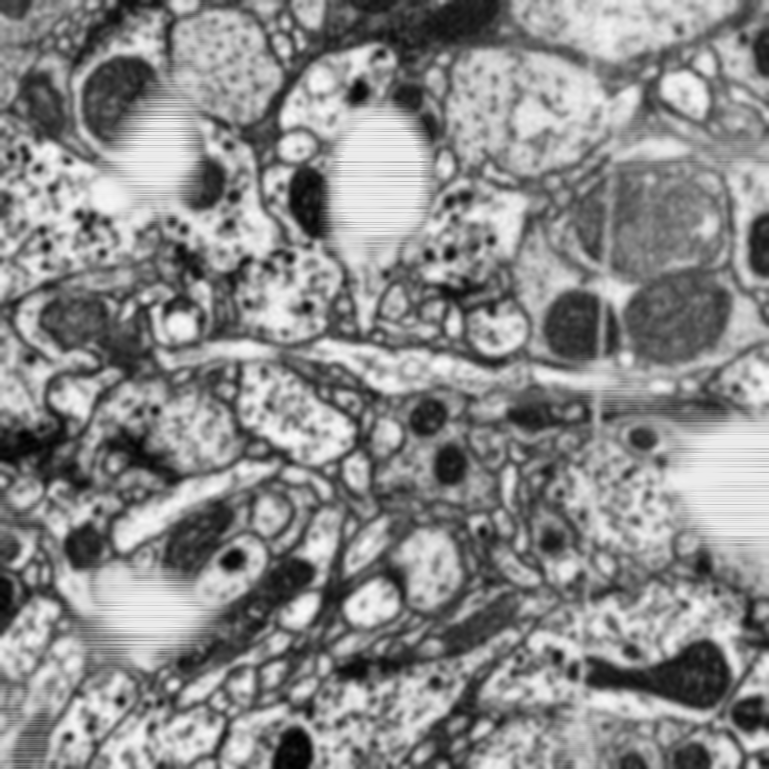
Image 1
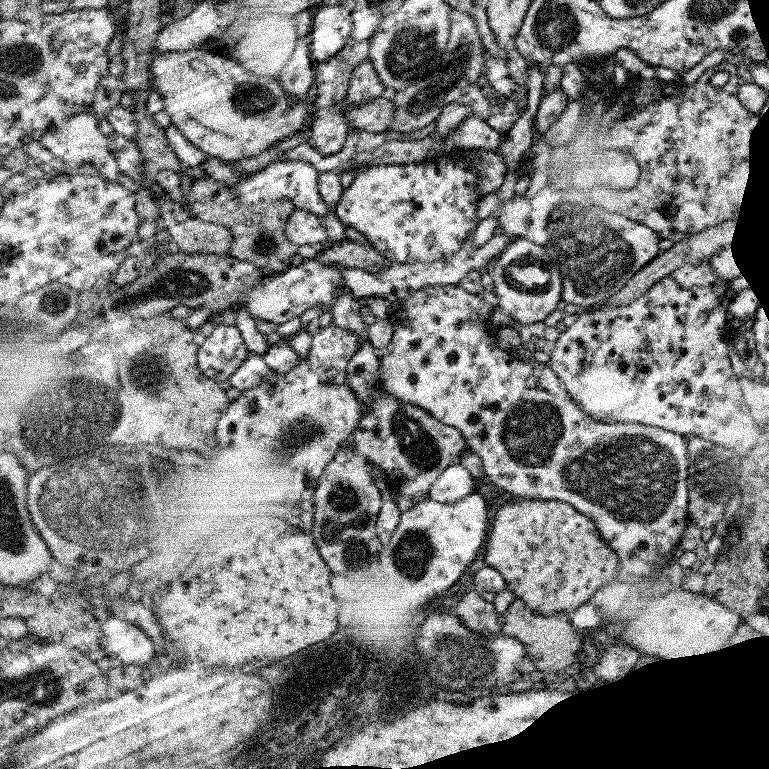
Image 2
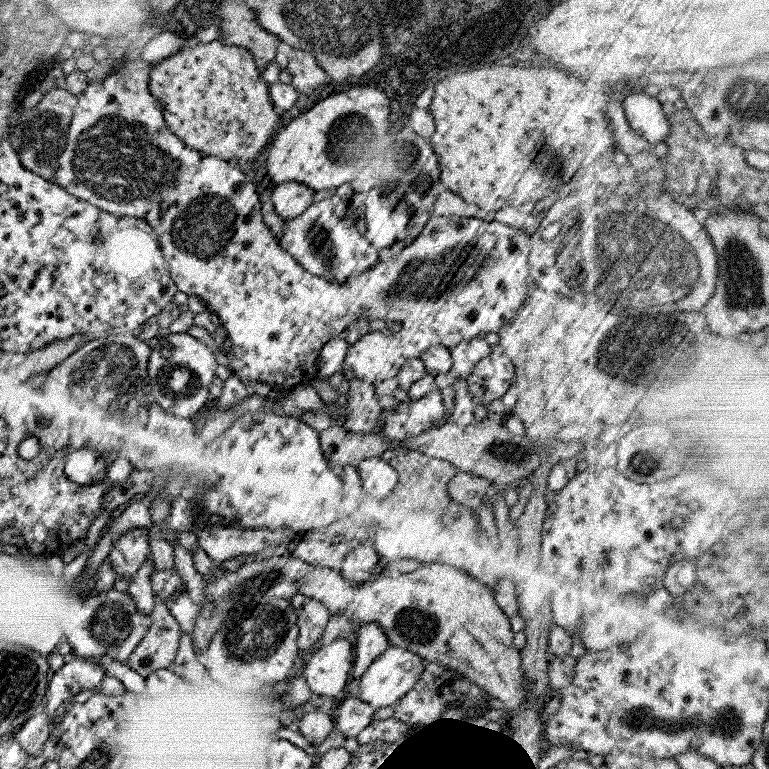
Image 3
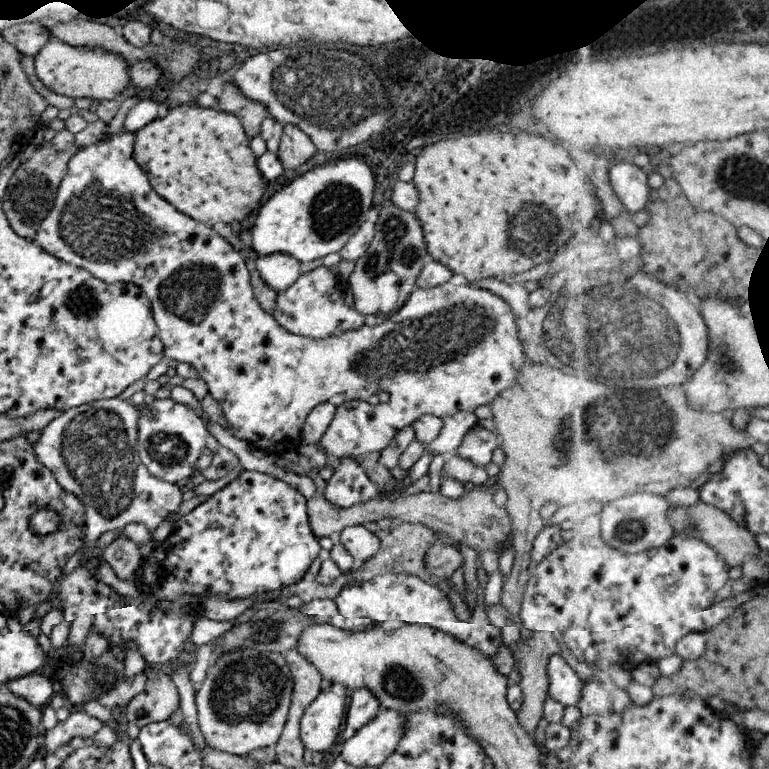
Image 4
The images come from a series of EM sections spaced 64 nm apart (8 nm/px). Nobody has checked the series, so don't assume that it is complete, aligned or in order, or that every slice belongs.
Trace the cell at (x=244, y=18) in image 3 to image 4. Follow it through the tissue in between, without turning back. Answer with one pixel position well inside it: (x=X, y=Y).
(x=251, y=115)

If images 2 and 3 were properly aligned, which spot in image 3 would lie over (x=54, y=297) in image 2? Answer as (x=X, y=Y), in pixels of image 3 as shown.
(x=640, y=471)

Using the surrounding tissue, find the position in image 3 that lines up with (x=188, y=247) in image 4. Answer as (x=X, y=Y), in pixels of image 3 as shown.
(x=199, y=181)

